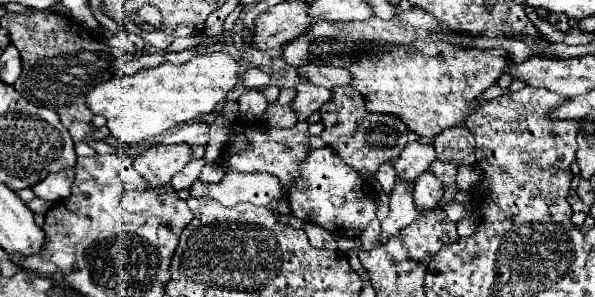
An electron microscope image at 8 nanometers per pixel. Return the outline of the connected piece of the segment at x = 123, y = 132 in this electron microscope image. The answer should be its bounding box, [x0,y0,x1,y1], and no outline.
[85,53,239,145]

